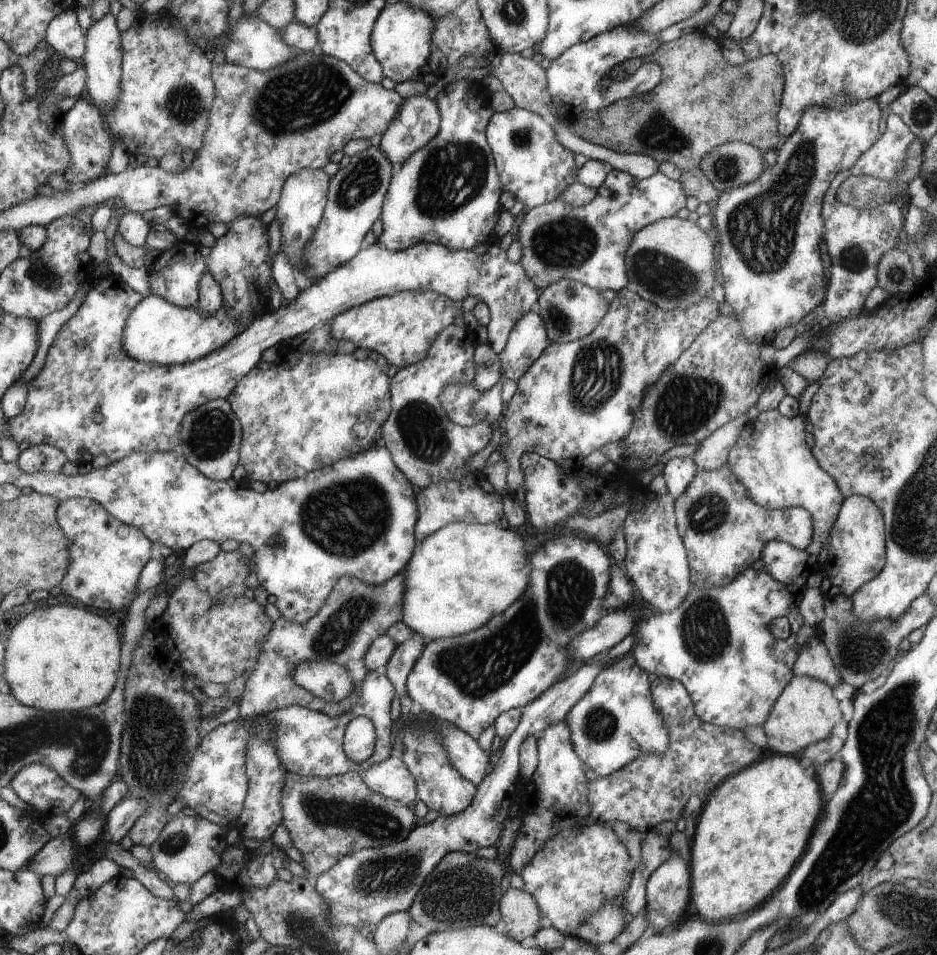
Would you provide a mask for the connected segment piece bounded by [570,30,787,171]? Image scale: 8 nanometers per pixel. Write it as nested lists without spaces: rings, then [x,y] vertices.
[[[698,30],[664,43],[651,54],[649,60],[661,65],[662,80],[655,89],[632,99],[620,99],[598,112],[580,111],[570,125],[572,132],[588,142],[614,152],[648,155],[659,164],[668,161],[683,171],[698,168],[700,161],[713,148],[728,141],[740,140],[766,152],[777,151],[787,139],[777,129],[777,114],[785,83],[785,74],[777,56],[764,55],[743,65],[734,66],[723,57],[719,40],[711,39],[704,30]]]

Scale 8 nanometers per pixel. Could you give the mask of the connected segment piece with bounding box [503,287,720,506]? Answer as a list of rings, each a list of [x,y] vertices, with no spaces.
[[[624,287],[618,291],[607,316],[594,332],[574,342],[550,344],[525,376],[517,380],[517,390],[503,412],[506,436],[510,442],[504,452],[509,464],[506,496],[525,506],[526,473],[521,461],[528,453],[542,455],[559,463],[564,470],[571,470],[571,466],[578,460],[584,460],[594,450],[602,450],[609,442],[618,442],[626,437],[632,430],[635,414],[643,405],[648,388],[679,360],[684,350],[718,315],[718,303],[712,296],[685,311],[665,311]]]

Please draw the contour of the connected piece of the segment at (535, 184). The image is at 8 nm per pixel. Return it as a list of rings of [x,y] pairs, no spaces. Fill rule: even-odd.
[[[518,107],[495,113],[487,125],[487,142],[496,150],[496,168],[504,190],[512,192],[526,208],[556,200],[563,190],[578,182],[574,154],[562,146],[550,120]]]

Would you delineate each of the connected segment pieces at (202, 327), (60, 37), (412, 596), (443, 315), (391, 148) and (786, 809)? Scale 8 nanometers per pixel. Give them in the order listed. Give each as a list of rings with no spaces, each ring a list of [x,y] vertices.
[[[146,295],[128,318],[123,334],[123,346],[128,356],[147,363],[172,366],[193,362],[222,349],[227,342],[244,330],[239,321],[230,318],[226,307],[214,314],[204,315],[195,307],[182,308],[166,299]]]
[[[76,11],[59,14],[48,25],[45,42],[53,54],[80,63],[86,52],[86,37],[76,18]]]
[[[450,523],[428,535],[428,538],[425,538],[424,542],[415,545],[415,550],[412,553],[411,560],[408,561],[404,574],[405,582],[407,583],[407,592],[404,593],[403,620],[392,625],[386,632],[386,635],[391,636],[397,645],[406,642],[416,633],[421,634],[426,642],[471,633],[481,626],[487,625],[495,616],[504,614],[504,611],[513,602],[518,601],[527,592],[529,582],[531,581],[531,554],[528,554],[524,549],[524,538],[515,529],[510,527],[502,528],[490,523]]]
[[[402,291],[392,296],[380,297],[348,309],[326,323],[331,326],[332,336],[336,340],[350,340],[357,348],[376,351],[384,358],[387,358],[388,362],[391,362],[394,366],[404,368],[427,357],[436,337],[439,337],[439,334],[444,329],[447,329],[448,326],[454,324],[460,305],[461,303],[457,303],[451,298],[434,291]]]
[[[426,95],[405,98],[403,106],[399,108],[398,118],[391,122],[378,146],[392,163],[393,172],[398,172],[412,153],[420,150],[438,136],[440,124],[442,124],[442,114],[434,100],[428,99]]]
[[[774,753],[721,781],[695,821],[690,859],[694,916],[728,921],[760,906],[806,852],[824,805],[816,774],[808,774],[798,755]]]

